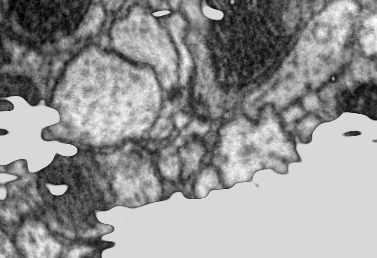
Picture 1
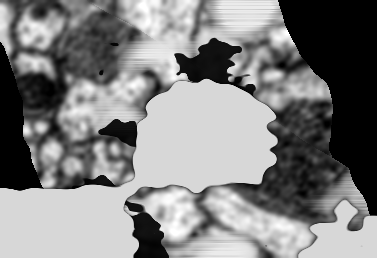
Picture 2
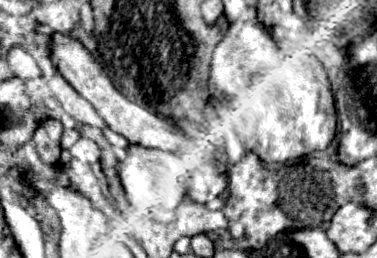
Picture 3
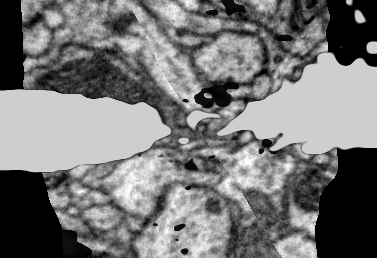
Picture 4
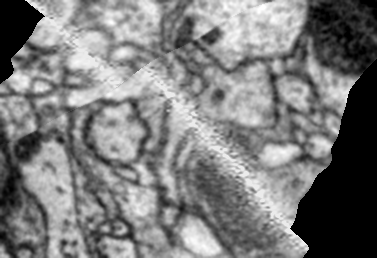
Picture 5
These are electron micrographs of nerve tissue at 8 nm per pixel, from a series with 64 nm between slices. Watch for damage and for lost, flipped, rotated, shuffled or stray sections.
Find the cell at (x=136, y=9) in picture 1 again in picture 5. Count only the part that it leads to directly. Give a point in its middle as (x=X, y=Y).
(x=244, y=95)

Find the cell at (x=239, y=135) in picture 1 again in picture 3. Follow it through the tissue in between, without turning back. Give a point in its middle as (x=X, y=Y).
(x=150, y=179)

